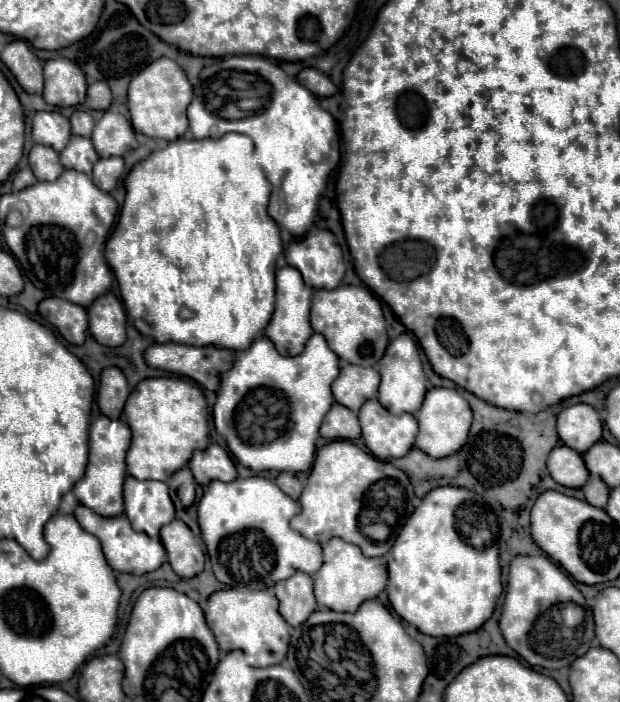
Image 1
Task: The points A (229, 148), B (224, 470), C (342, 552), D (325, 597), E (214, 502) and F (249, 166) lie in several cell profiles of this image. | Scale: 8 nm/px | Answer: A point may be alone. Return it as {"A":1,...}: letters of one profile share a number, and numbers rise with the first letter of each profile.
{"A":1,"B":2,"C":3,"D":3,"E":4,"F":1}

